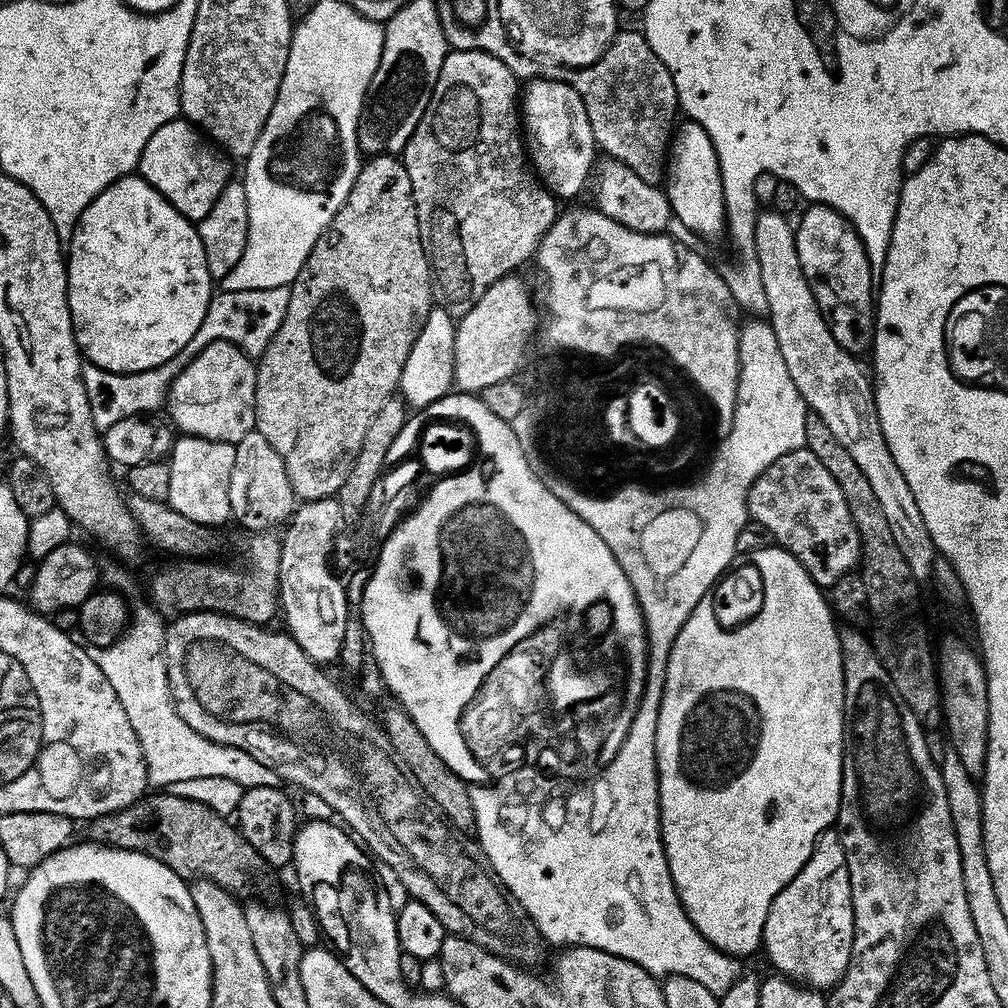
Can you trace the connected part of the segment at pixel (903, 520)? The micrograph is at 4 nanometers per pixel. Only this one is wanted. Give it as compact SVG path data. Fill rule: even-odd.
M764 210L757 215L752 231L756 270L768 303L766 316L774 330L774 338L778 338L778 350L782 350L786 370L790 370L790 378L794 378L794 386L798 386L798 394L802 394L805 405L817 412L826 426L830 426L834 438L842 442L842 447L862 470L862 475L870 481L894 542L898 542L898 550L902 550L906 566L910 566L910 574L914 574L917 582L931 581L938 553L930 538L930 530L926 530L922 510L918 510L918 502L910 486L906 486L906 478L902 478L902 470L898 470L898 462L894 462L894 454L890 454L890 446L886 446L876 409L873 381L866 368L864 373L863 366L856 361L859 359L834 342L834 334L830 334L818 310L818 302L806 282L806 274L802 274L796 233L793 225L788 225L788 220L787 215Z

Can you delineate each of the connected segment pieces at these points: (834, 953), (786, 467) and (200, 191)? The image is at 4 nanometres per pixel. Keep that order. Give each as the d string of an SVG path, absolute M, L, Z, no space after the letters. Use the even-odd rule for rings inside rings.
M824 832L816 840L810 858L798 874L776 895L772 909L766 914L762 952L768 955L779 975L797 981L809 988L831 990L844 977L854 946L854 906L850 890L850 870L846 866L846 850L842 850L840 833Z
M806 446L790 454L782 454L782 458L775 460L752 483L748 492L748 515L770 530L779 547L798 558L806 574L810 574L810 578L821 590L831 590L843 575L853 571L861 563L860 535L850 514L850 506L846 504L846 494L842 494L842 486L834 482L830 470L826 470L826 466L822 466L822 462L818 462L818 458L814 458L814 454Z
M177 118L158 126L158 130L150 134L150 142L146 142L146 150L142 150L140 155L138 172L187 220L199 222L208 217L214 202L218 202L228 187L228 164L229 157L218 150L217 145L206 138L204 132L188 120Z

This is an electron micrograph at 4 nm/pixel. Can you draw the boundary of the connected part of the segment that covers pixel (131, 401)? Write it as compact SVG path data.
M274 286L270 290L217 291L206 310L206 318L202 318L202 326L198 326L198 334L186 342L178 355L157 368L141 372L111 372L96 364L82 363L82 382L86 386L86 398L90 398L90 414L94 418L94 426L103 430L114 426L114 422L122 422L122 418L152 414L155 413L155 408L163 409L168 398L168 387L177 374L215 340L228 340L245 349L249 356L259 358L266 346L270 346L274 334L278 334L282 318L286 318L286 306L290 306L291 293L289 286Z

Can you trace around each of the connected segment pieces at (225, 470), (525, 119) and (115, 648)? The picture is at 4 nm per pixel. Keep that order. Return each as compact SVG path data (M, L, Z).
M181 435L172 445L170 459L170 494L167 503L178 514L190 518L190 522L221 526L229 523L230 470L234 470L236 446L226 442L214 442L197 436Z
M540 78L525 87L522 98L522 128L529 161L541 183L557 199L578 195L589 180L598 149L582 98L567 81Z
M133 603L124 635L105 648L88 648L90 658L98 662L98 670L106 674L106 682L114 686L114 694L118 694L118 702L122 702L122 710L126 710L134 734L138 734L149 785L156 790L168 790L174 782L187 782L189 778L230 778L230 782L238 782L244 789L281 787L280 776L262 766L258 758L250 758L246 750L210 742L202 738L198 730L190 730L190 726L182 722L168 685L164 661L165 631L165 617L151 603Z

